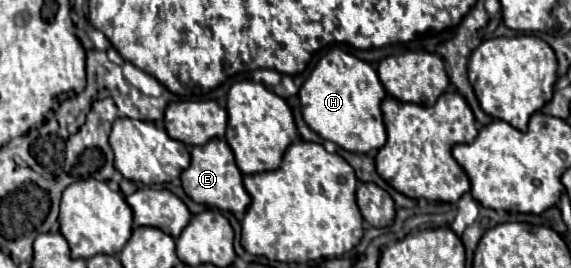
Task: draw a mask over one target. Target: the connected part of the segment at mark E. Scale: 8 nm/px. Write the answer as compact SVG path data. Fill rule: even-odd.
M210 139L206 145L192 149L190 167L182 173L182 187L192 201L230 213L244 213L252 201L242 185L242 173L234 161L234 153L222 139Z

